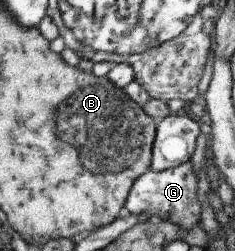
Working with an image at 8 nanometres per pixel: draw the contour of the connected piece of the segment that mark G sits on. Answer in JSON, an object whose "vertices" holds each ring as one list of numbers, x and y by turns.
{"vertices":[[190,161,163,171,150,169,133,182,124,206,129,214,145,214,149,221,152,218,165,220,186,233,201,223,201,202,197,197,197,189,197,174]]}

